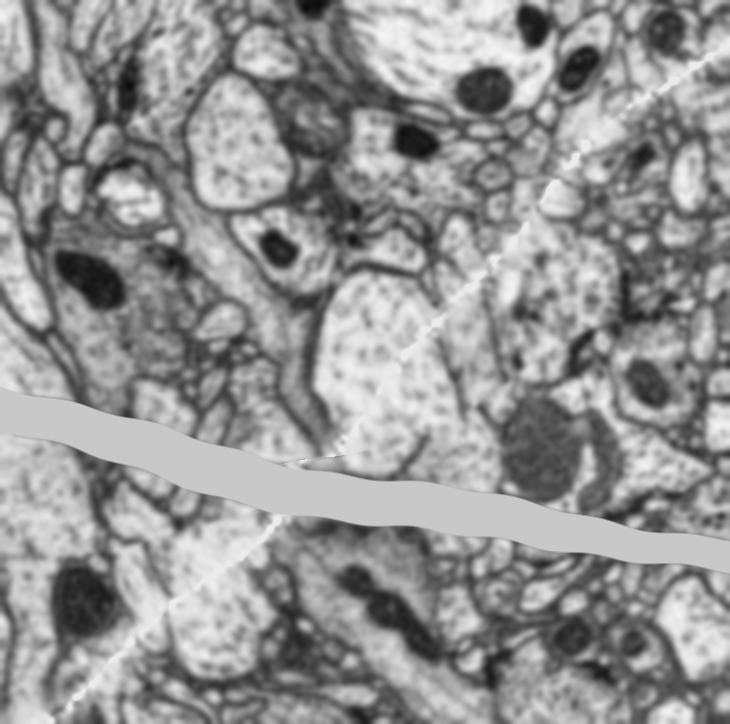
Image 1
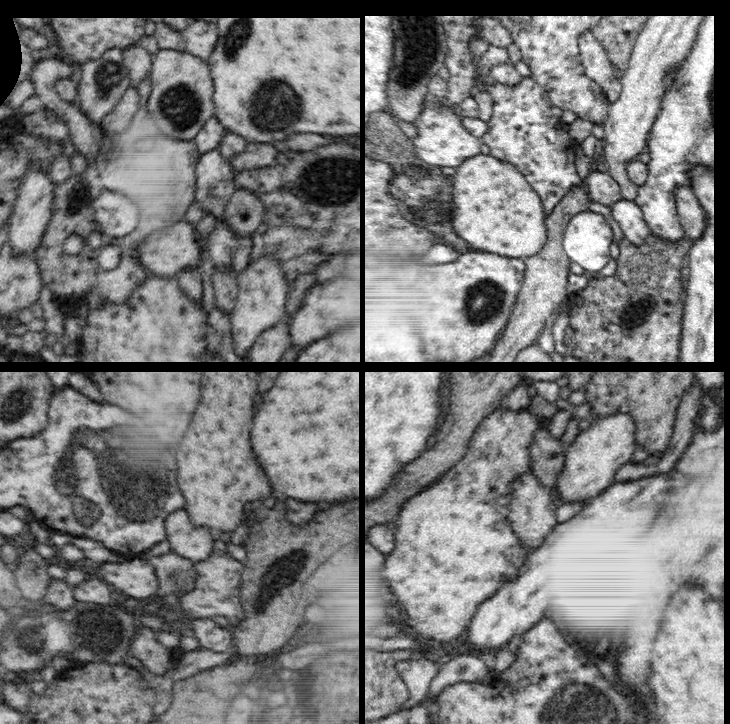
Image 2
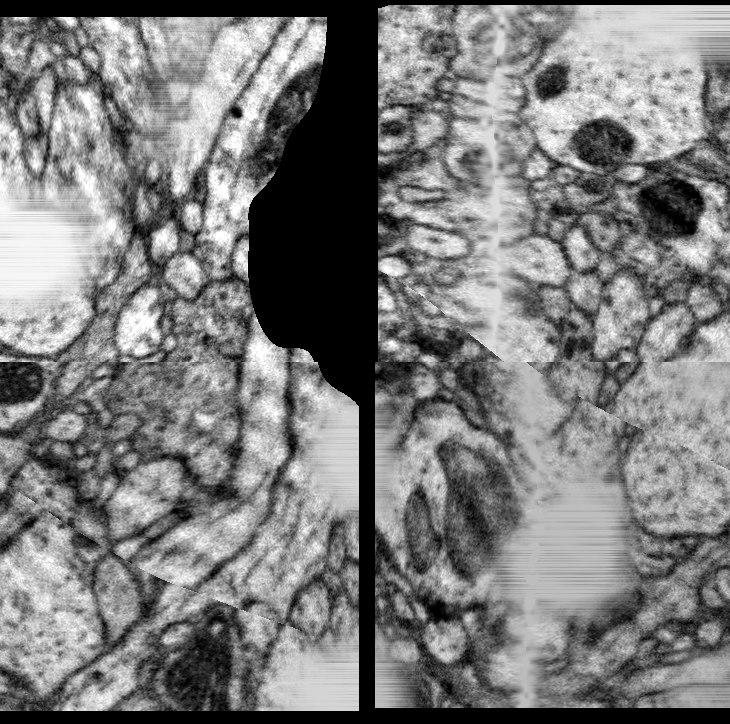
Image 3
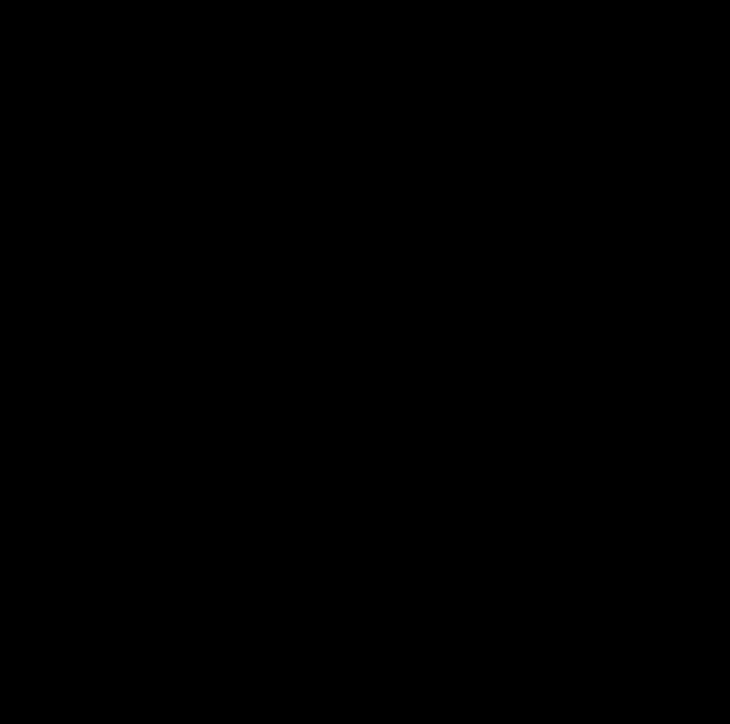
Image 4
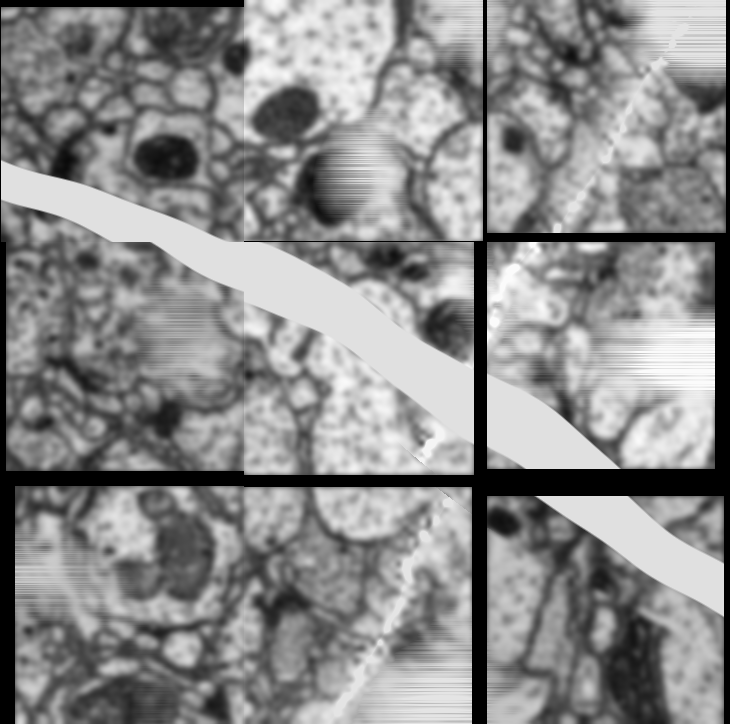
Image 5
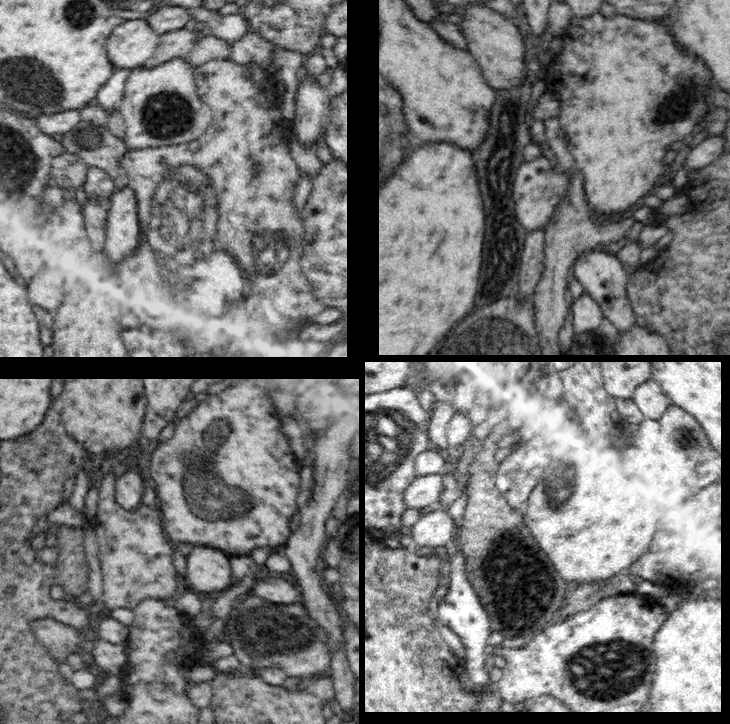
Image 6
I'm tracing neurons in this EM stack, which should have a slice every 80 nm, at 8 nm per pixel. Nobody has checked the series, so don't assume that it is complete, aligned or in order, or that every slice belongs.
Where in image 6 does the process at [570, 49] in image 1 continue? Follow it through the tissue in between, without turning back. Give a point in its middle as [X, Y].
[160, 105]

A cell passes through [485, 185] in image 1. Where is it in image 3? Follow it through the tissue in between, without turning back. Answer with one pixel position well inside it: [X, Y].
[602, 229]

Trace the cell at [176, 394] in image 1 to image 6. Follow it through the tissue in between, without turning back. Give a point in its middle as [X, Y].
[495, 41]

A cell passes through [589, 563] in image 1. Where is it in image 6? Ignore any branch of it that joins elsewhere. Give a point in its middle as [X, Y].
[206, 569]

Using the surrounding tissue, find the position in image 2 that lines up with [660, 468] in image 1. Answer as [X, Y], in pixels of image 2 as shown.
[7, 483]

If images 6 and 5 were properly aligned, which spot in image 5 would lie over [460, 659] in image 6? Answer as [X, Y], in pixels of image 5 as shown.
[605, 275]

